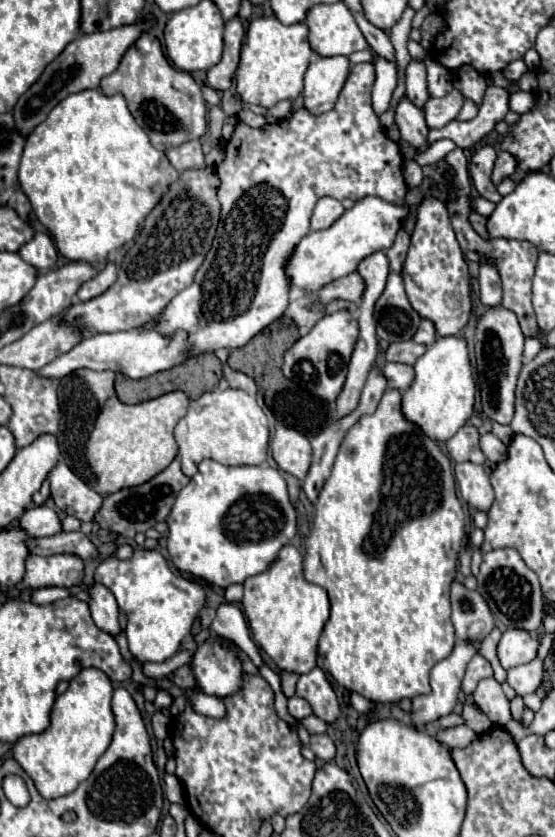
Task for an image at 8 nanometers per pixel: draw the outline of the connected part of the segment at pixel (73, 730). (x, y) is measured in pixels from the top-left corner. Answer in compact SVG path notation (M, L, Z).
M85 668L69 680L69 688L55 698L51 708L51 724L39 736L21 736L13 746L13 758L33 778L43 798L59 798L73 792L111 744L115 732L115 716L111 710L113 686L99 668Z

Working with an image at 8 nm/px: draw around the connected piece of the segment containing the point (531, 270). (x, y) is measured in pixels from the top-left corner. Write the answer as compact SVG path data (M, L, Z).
M465 190L465 198L457 198L455 202L447 202L447 210L449 210L449 218L451 218L451 224L453 224L453 230L455 230L455 236L457 236L457 242L461 244L461 250L463 252L477 252L481 256L481 260L491 260L501 276L501 282L503 282L503 302L501 306L511 310L519 324L521 324L521 330L527 338L531 336L537 336L537 322L535 322L535 312L533 312L533 306L531 306L531 280L535 276L535 264L537 264L537 256L539 256L539 250L531 244L531 242L519 242L519 240L505 240L505 238L481 238L469 224L469 212L471 212L471 206L469 206L469 194L471 190Z

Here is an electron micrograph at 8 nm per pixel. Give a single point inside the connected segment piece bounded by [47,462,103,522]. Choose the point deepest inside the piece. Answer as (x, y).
(69, 493)

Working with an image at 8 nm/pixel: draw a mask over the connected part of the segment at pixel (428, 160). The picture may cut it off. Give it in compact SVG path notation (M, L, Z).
M439 140L439 142L431 144L425 152L421 152L419 156L415 156L415 160L419 164L435 164L441 158L445 158L453 148L455 148L455 142L451 142L451 140Z

